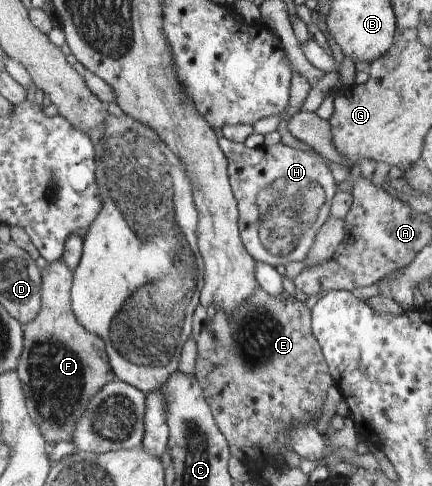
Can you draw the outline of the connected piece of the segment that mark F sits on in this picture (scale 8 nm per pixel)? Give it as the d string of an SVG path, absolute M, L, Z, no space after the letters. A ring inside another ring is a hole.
M62 259L43 269L42 311L33 321L23 326L23 349L27 349L27 353L23 353L23 361L16 371L21 375L27 393L28 411L46 442L51 445L67 442L67 439L71 441L75 423L83 415L81 411L85 411L91 395L97 393L107 381L117 378L114 369L109 367L110 361L105 353L106 343L98 334L85 331L85 326L78 321L77 315L73 315L74 311L71 311L71 277L74 277L71 271ZM41 357L47 359L41 363Z

